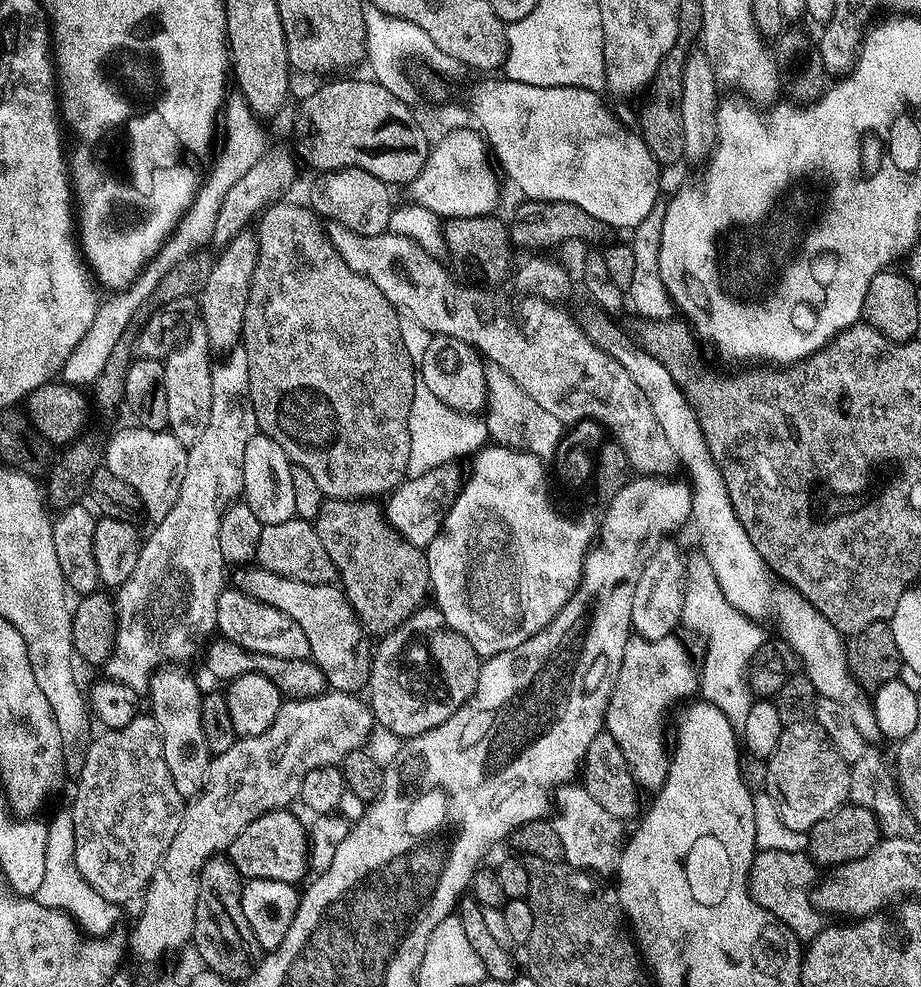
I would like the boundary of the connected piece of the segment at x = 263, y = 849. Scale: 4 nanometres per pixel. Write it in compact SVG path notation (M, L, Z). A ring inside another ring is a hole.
M292 810L267 812L254 818L254 822L234 838L226 855L245 881L273 880L299 885L300 879L310 872L309 829Z

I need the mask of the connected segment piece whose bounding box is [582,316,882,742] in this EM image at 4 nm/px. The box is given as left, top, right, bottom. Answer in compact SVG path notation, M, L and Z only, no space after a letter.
M592 316L583 321L584 333L592 344L598 346L606 354L617 360L634 378L638 390L650 402L650 410L654 410L654 418L662 426L662 434L666 434L666 442L674 450L679 467L688 471L687 479L692 489L691 523L696 523L696 532L700 535L700 548L708 559L708 568L712 571L711 579L722 590L722 594L744 616L751 620L764 622L767 616L773 616L780 627L780 636L800 655L804 663L803 675L814 682L817 693L831 700L837 700L850 714L854 727L862 733L862 738L869 742L881 739L880 723L872 705L869 693L864 685L856 681L852 669L848 666L848 649L845 637L840 635L830 622L812 605L801 592L790 584L778 582L771 568L754 550L754 542L746 534L742 522L734 514L734 506L730 502L730 494L722 482L722 474L706 446L706 438L702 434L700 424L696 421L690 402L682 394L678 382L670 378L670 372L650 353L634 344L618 325L600 316Z

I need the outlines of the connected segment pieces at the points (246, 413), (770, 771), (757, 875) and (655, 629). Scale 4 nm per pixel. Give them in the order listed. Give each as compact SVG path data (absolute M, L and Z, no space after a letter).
M237 346L225 357L225 364L220 363L213 367L212 370L212 401L210 402L210 426L206 426L206 431L202 433L202 438L198 438L198 442L194 442L191 448L188 449L188 457L186 458L186 474L182 474L182 490L178 494L178 502L174 502L174 506L170 510L170 514L166 514L166 518L162 518L155 525L156 528L140 545L140 557L138 558L138 566L134 566L134 574L130 574L130 578L126 578L126 582L115 593L114 599L116 602L116 645L112 651L112 657L108 659L106 665L107 675L113 680L117 680L122 686L126 686L130 691L143 694L149 691L152 683L152 677L161 671L165 666L184 666L187 660L197 659L198 653L217 635L216 619L218 618L218 598L226 591L224 584L224 571L226 565L222 558L222 546L218 546L218 526L222 514L228 508L228 505L239 501L244 490L244 475L242 474L242 466L246 462L246 442L250 442L250 438L254 438L258 434L256 427L256 415L254 414L254 402L250 402L250 370L248 369L248 359L246 358L246 350L242 346Z
M812 720L785 727L766 767L763 791L773 800L777 814L790 830L807 833L822 818L844 807L848 800L850 765L834 750L824 729Z
M766 849L757 851L748 871L748 893L767 912L775 912L781 922L801 942L813 940L818 931L818 913L812 905L812 890L818 880L818 868L807 851Z
M662 542L654 550L654 554L646 562L642 570L642 578L638 578L638 586L634 590L634 606L632 607L632 627L635 635L647 640L657 640L673 635L676 627L682 624L684 615L684 594L686 591L686 580L684 584L684 560L680 552L669 542Z

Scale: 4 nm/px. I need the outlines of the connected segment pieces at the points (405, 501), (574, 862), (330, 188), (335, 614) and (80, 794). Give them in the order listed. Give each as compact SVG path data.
M451 462L434 466L432 470L426 470L426 474L408 476L404 483L392 489L387 497L389 500L388 504L386 503L386 515L389 524L416 548L427 549L444 525L444 514L455 502L462 487L462 472L460 476L458 465L459 463Z
M565 786L555 793L554 798L558 808L560 804L560 813L554 816L552 825L554 830L558 830L568 867L578 868L581 872L597 877L608 876L611 872L612 875L619 873L626 843L626 828L622 821L614 818L614 814L609 814L599 802L594 802L594 798L590 798L582 786Z
M339 168L319 173L310 188L309 207L323 219L346 226L360 236L376 236L387 231L394 202L390 200L389 187L361 168Z
M259 566L245 567L236 578L235 587L252 600L282 610L306 634L310 642L310 658L322 670L329 689L333 692L360 694L368 687L372 669L373 645L368 645L369 633L364 631L356 611L350 606L343 587L331 584L311 584L282 578Z
M137 714L126 726L101 731L101 736L89 743L84 765L76 784L76 797L70 811L74 818L74 858L82 878L111 904L124 906L127 900L141 895L152 880L158 862L166 854L174 834L184 817L185 797L178 794L174 778L166 766L162 738L150 714Z

